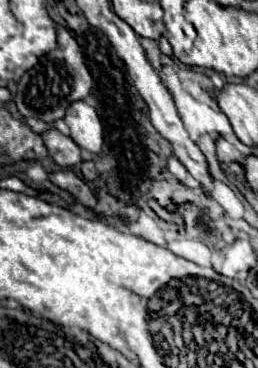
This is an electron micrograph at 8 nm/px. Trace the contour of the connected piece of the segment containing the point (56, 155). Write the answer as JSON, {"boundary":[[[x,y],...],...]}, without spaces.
{"boundary":[[[50,129],[48,133],[42,133],[44,143],[48,147],[50,157],[62,167],[62,169],[74,169],[84,161],[80,147],[66,135],[62,135],[58,129]]]}

